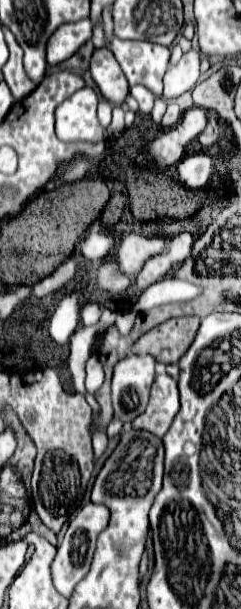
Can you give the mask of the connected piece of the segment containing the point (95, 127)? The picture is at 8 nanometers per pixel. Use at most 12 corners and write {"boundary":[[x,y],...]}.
{"boundary":[[88,86],[56,110],[56,134],[68,142],[106,140]]}

